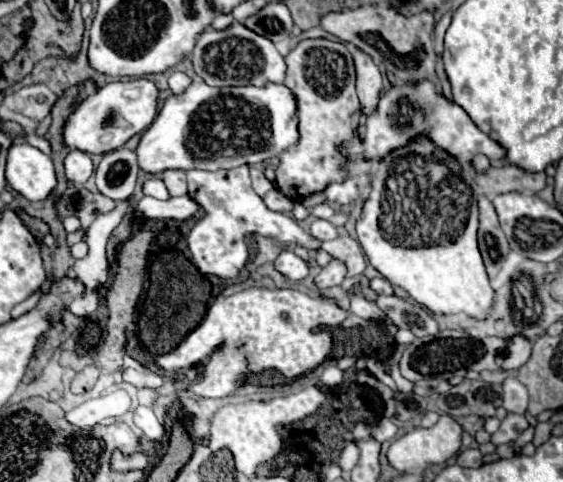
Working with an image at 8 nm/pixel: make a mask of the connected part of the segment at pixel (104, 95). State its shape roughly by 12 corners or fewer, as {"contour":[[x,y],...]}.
{"contour":[[111,82],[67,118],[69,148],[105,154],[149,128],[159,88]]}

